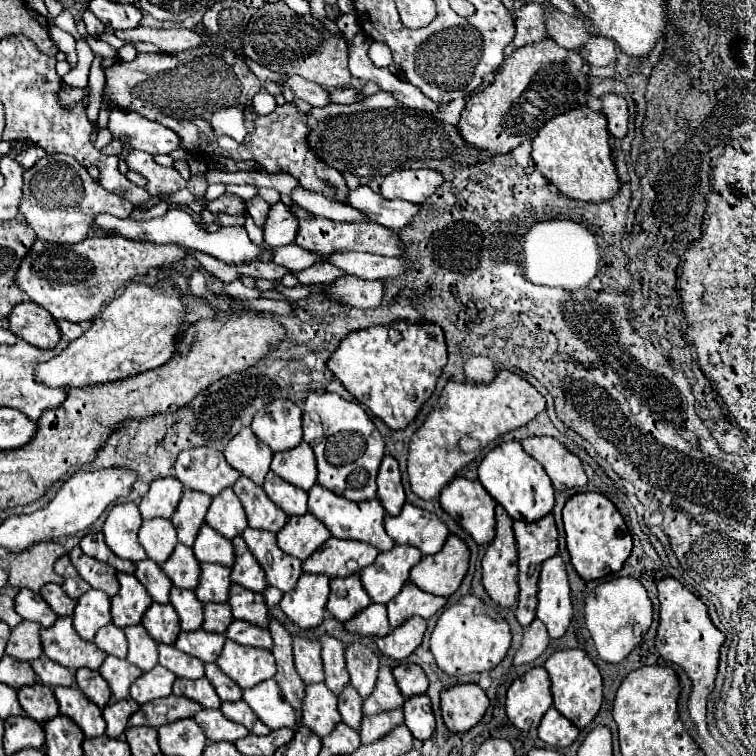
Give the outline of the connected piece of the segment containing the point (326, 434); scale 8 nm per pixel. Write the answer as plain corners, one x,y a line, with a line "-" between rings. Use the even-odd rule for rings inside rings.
310,392
304,402
304,442
308,442
316,454
318,484
352,502
376,498
376,474
384,458
384,440
360,404
348,402
332,392

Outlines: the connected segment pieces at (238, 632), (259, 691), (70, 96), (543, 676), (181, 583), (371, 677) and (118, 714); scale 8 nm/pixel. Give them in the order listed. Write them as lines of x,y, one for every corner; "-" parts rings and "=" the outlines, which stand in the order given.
234,620
224,634
226,634
226,638
230,638
238,644
244,644
244,646
254,646
254,648
264,648
264,650
272,648
272,638
270,638
268,630
252,626
244,620
=
264,680
256,684
254,688
244,690
242,700
254,710
254,714
272,730
288,726
296,728
298,716
296,710
290,706
290,702
280,694
280,688
276,680
=
89,86
85,88
68,88
68,90
60,90
60,106
64,106
64,110
68,110
68,106
72,106
72,102
78,102
82,96
89,95
=
542,666
516,678
506,692
506,714
520,730
536,728
550,706
550,678
=
178,544
172,552
172,556
160,566
166,576
174,582
178,588
194,590
198,584
198,574
200,574
200,564
192,552
192,548
=
352,642
346,646
346,670
358,694
362,698
370,696
378,678
378,656
364,644
=
126,698
126,700
120,700
120,702
112,702
108,704
102,714
104,714
104,720
106,720
106,736
108,738
118,738
124,734
124,730
128,728
128,718
138,710
140,706
132,700
132,698

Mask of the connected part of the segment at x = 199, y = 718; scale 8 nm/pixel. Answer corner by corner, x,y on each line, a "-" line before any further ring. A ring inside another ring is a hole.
200,710
194,720
198,722
198,726
202,728
202,732
206,734
208,740
212,742
236,742
240,738
248,736
246,726
240,726
232,720
228,720
220,710

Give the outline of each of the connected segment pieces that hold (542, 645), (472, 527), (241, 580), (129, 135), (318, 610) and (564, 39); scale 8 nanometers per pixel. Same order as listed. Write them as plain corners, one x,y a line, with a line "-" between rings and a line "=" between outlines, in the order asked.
534,618
534,622
524,628
522,646
514,656
514,664
534,662
548,648
548,642
550,642
550,638
548,638
546,626
538,618
=
456,476
452,482
448,482
448,486
444,486
440,504
478,544
492,542
496,500
482,488
478,480
=
236,536
236,538
232,538
232,544
234,544
234,554
236,554
232,574
230,574
232,582
240,584
248,590
254,590
254,592
264,590
268,584
264,578
264,570
260,568
256,558
250,554
244,540
240,536
=
112,110
106,128
110,130
112,138
128,144
130,150
142,150
152,156
168,154
180,148
180,140
176,134
172,134
172,130
148,118
142,118
136,112
=
302,574
296,590
282,594
280,608
302,630
320,626
324,620
324,606
330,594
328,582
330,578
324,578
324,574
=
554,8
544,10
544,20
546,20
546,32
548,38
552,38
558,46
568,48
568,50
578,50
582,44
586,44
592,34
580,20
580,16
570,16

